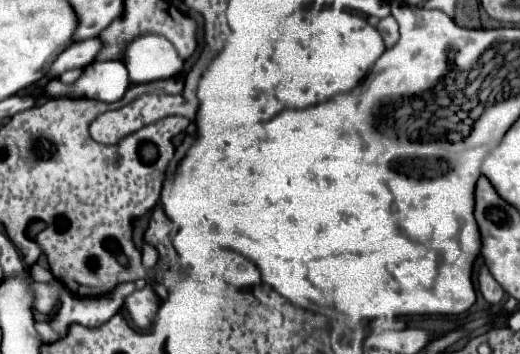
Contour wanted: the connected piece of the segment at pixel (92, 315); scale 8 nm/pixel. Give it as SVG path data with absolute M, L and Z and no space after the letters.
M132 282L120 284L114 288L114 292L98 296L98 298L82 298L72 294L68 288L60 286L60 308L58 312L50 318L52 330L66 334L68 326L82 324L86 328L96 328L102 326L102 322L108 322L124 304L124 298L132 294L136 286Z

